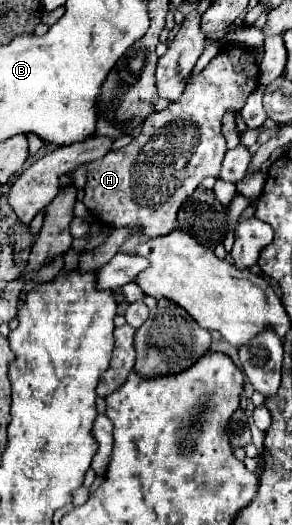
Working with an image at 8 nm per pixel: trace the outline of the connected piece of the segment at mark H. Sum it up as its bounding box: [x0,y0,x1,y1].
[84,46,258,254]

